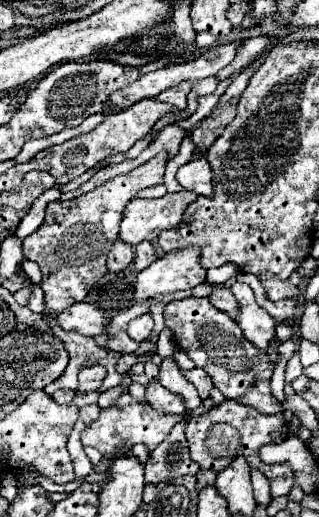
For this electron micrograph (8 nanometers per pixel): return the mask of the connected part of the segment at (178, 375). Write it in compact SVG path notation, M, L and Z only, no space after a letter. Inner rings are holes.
M164 358L164 360L162 360L158 380L160 380L160 384L162 384L164 388L168 388L170 392L180 394L180 396L184 398L188 410L194 410L194 408L198 408L198 406L202 404L196 386L182 376L182 372L180 372L180 368L178 368L178 364L176 364L174 358Z

